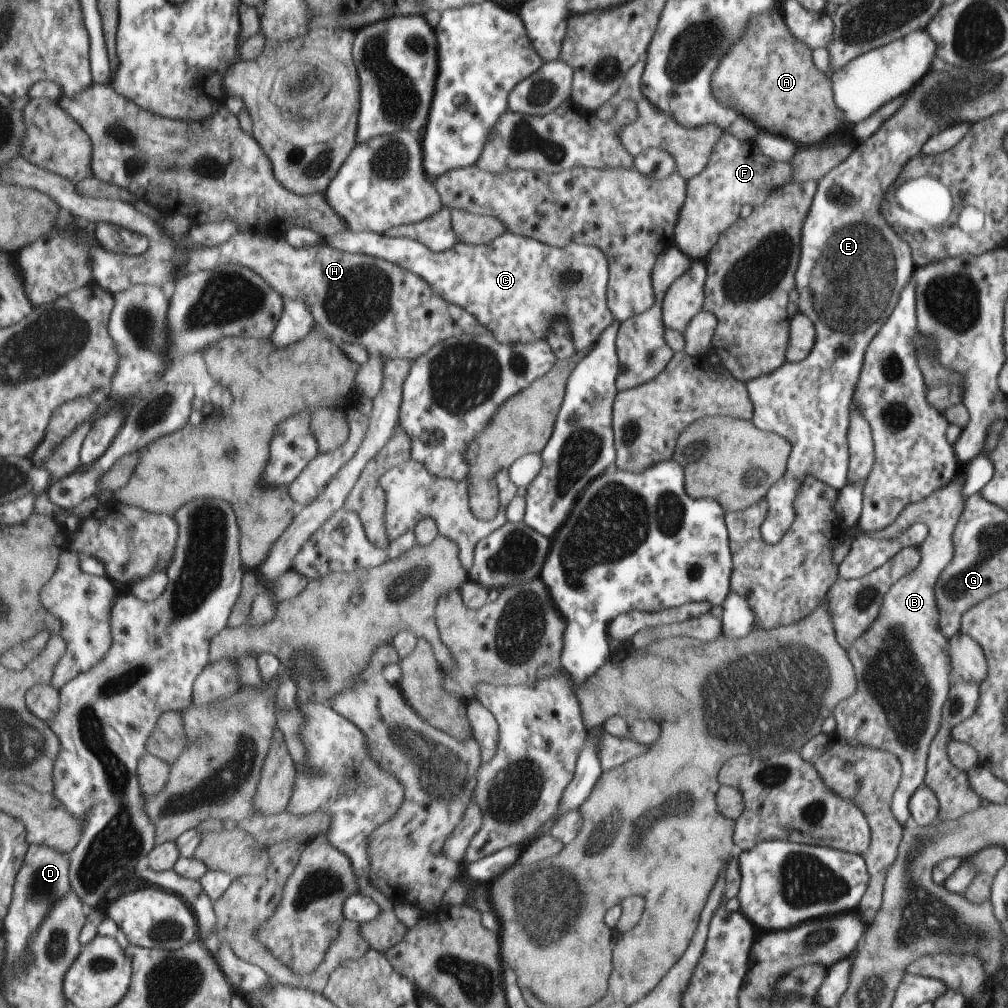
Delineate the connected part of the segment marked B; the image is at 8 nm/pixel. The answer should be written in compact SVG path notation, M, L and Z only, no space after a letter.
M961 469L952 482L947 483L945 487L940 488L928 498L918 503L911 503L898 516L896 522L867 534L874 539L893 540L916 523L929 525L929 537L919 547L921 563L915 571L910 572L910 575L904 576L893 585L882 602L881 612L873 623L873 627L850 648L849 658L856 670L859 686L854 696L842 703L841 707L837 708L837 712L834 712L837 723L835 733L848 744L866 745L874 749L881 749L900 758L901 765L904 766L904 775L901 779L901 785L893 797L892 810L894 817L903 828L912 823L912 810L910 810L909 804L917 793L918 786L924 782L924 776L928 776L926 756L929 756L929 749L940 729L940 720L944 717L942 716L942 706L945 706L949 699L948 690L950 690L952 664L951 657L948 656L948 649L946 649L948 638L939 628L939 609L935 587L942 570L954 557L953 533L967 504L963 492L966 478L965 474L960 472L962 472Z

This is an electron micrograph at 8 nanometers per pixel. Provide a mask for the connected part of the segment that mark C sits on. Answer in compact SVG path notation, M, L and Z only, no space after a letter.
M347 231L326 241L346 253L374 256L424 278L444 300L468 310L505 344L546 340L553 332L553 319L566 317L571 322L577 351L583 355L616 322L608 308L611 266L602 250L594 245L557 247L510 231L486 245L462 242L445 252L433 252L408 238L386 237L371 231Z

